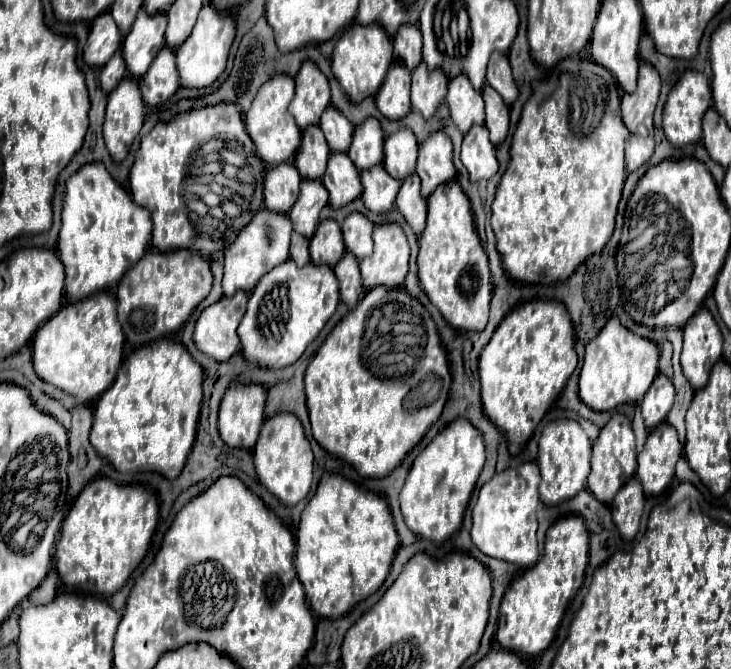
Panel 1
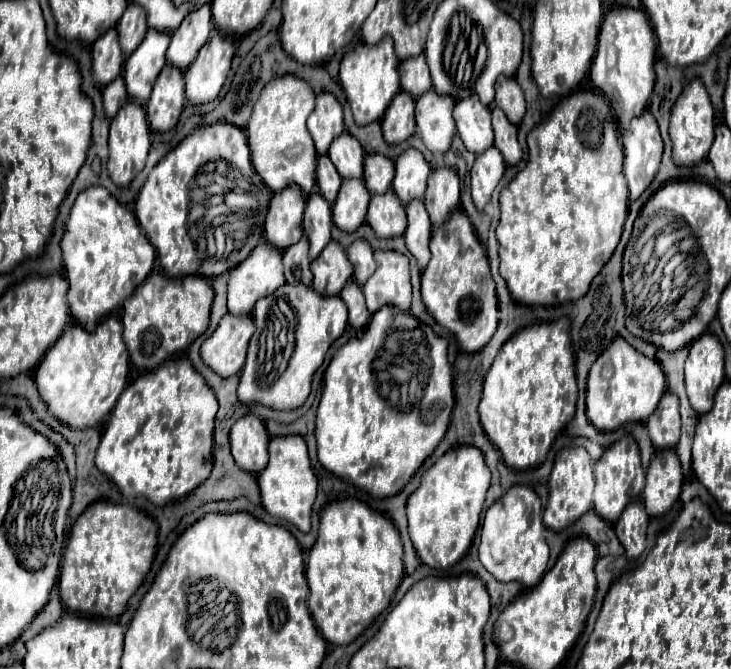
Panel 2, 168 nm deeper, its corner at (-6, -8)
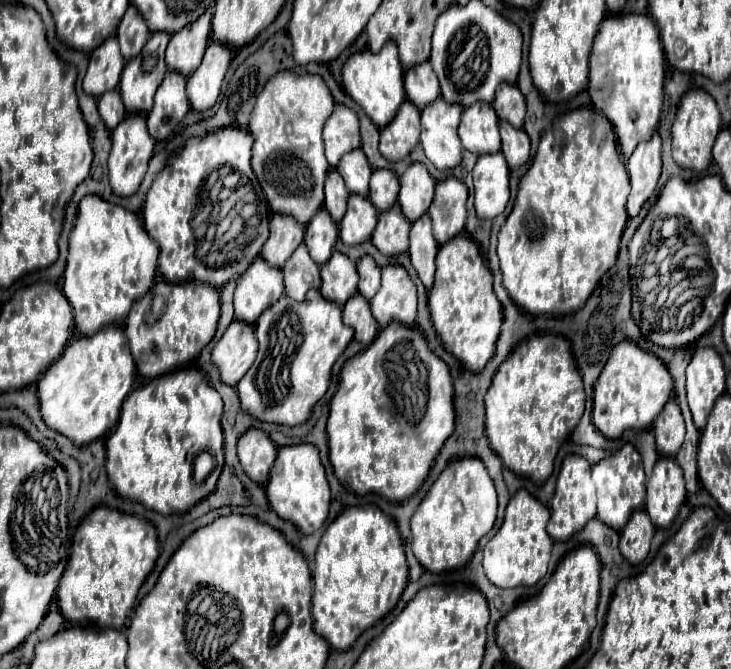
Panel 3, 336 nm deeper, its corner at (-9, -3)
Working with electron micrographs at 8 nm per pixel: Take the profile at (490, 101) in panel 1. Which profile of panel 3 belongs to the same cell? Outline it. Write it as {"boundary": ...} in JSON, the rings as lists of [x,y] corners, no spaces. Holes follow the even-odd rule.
{"boundary":[[[500,122],[502,154],[510,168],[518,168],[530,158],[530,138],[526,132],[512,128],[508,122]]]}

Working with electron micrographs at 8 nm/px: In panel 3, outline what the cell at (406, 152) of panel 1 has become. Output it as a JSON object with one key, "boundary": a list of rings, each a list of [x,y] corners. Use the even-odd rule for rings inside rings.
{"boundary":[[[412,164],[400,178],[400,196],[398,204],[408,222],[416,222],[422,214],[428,212],[434,198],[436,182],[428,174],[424,164]]]}

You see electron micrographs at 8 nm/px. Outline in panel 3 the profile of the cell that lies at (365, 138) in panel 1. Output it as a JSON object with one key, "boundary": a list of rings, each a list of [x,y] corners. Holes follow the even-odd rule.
{"boundary":[[[392,170],[372,172],[368,200],[376,206],[380,214],[382,210],[390,210],[390,206],[394,206],[394,202],[398,200],[398,178],[396,174],[392,174]]]}

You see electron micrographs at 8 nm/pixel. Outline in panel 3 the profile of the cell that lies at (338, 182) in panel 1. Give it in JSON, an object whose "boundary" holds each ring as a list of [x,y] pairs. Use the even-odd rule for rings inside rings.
{"boundary":[[[352,194],[348,200],[348,212],[338,224],[340,240],[348,246],[370,240],[370,234],[374,232],[374,222],[378,222],[378,212],[374,210],[372,202],[368,198]]]}

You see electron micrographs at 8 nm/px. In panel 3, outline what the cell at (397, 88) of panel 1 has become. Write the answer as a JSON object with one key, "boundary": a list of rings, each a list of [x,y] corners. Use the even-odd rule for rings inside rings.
{"boundary":[[[402,102],[398,114],[380,134],[380,154],[390,160],[398,162],[406,158],[420,138],[420,110],[410,102]]]}

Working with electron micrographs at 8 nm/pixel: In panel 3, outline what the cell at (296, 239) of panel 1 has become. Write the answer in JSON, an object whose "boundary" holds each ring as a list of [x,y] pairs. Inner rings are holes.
{"boundary":[[[300,244],[296,248],[296,252],[292,254],[292,258],[284,264],[282,274],[284,274],[286,296],[290,296],[292,300],[298,300],[298,302],[304,300],[304,294],[310,288],[318,290],[322,284],[320,266],[310,258],[304,244]]]}

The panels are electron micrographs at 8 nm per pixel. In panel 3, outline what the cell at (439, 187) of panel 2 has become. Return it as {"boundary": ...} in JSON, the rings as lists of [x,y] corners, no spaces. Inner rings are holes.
{"boundary":[[[450,178],[436,186],[436,196],[428,214],[432,218],[434,238],[438,244],[444,244],[450,238],[464,234],[466,198],[468,190],[456,178]]]}

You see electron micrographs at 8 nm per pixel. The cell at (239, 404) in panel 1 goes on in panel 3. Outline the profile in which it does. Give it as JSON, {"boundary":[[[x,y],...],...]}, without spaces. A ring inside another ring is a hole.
{"boundary":[[[252,428],[238,440],[238,458],[242,462],[242,468],[260,486],[266,486],[276,454],[278,448],[262,430]]]}

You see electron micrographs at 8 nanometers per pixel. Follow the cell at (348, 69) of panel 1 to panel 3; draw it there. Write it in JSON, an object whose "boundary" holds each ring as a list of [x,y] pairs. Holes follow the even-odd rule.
{"boundary":[[[392,40],[386,42],[378,54],[372,54],[370,50],[352,54],[342,70],[342,84],[346,94],[350,94],[350,98],[354,98],[354,102],[358,102],[364,108],[368,118],[378,128],[388,126],[388,122],[398,112],[398,106],[406,100],[402,80],[404,80],[404,68],[398,60],[398,46]]]}

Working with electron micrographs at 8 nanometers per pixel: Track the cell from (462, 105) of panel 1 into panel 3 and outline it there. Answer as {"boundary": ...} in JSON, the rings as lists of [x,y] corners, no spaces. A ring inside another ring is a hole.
{"boundary":[[[476,102],[462,112],[462,122],[458,128],[462,148],[474,154],[494,154],[500,152],[498,116],[494,108],[486,102]]]}

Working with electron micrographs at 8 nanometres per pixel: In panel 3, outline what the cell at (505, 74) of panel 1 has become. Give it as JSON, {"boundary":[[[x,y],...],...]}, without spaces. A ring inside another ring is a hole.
{"boundary":[[[502,84],[496,90],[496,100],[492,102],[496,114],[500,120],[510,122],[512,126],[522,128],[524,126],[524,116],[526,116],[526,102],[522,92],[512,86],[512,84]]]}

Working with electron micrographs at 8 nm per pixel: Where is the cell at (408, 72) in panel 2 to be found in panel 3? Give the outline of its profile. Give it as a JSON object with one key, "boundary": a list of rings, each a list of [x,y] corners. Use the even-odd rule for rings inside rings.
{"boundary":[[[430,62],[418,64],[404,74],[404,88],[410,102],[414,102],[418,108],[428,106],[434,102],[434,98],[440,96],[438,78],[430,66]]]}

